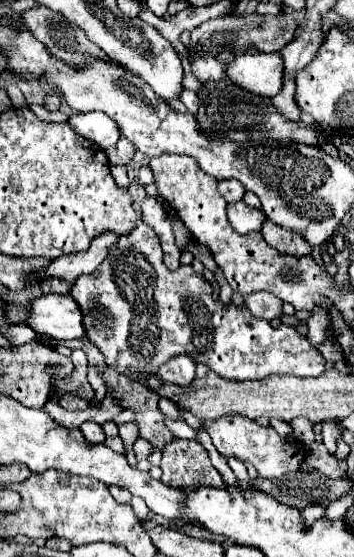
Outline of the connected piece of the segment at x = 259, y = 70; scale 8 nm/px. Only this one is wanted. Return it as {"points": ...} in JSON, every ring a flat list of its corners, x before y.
{"points":[[237,53,227,67,227,77,251,93,273,97,281,89,283,61,279,53]]}

